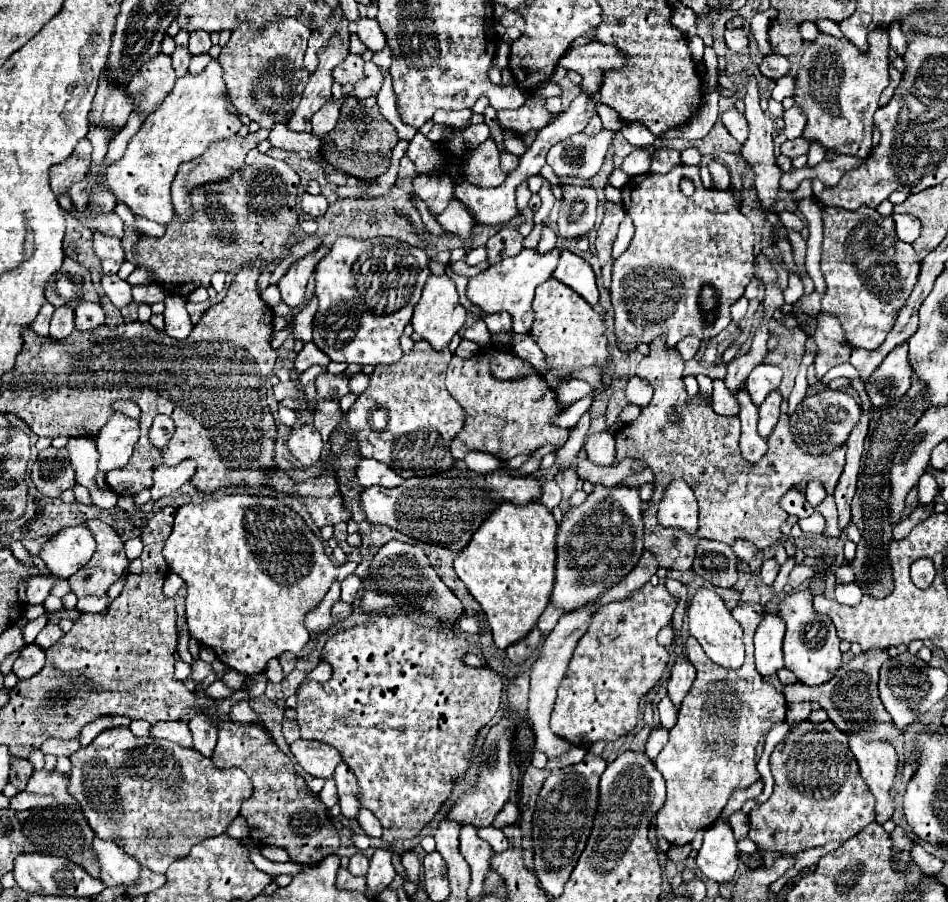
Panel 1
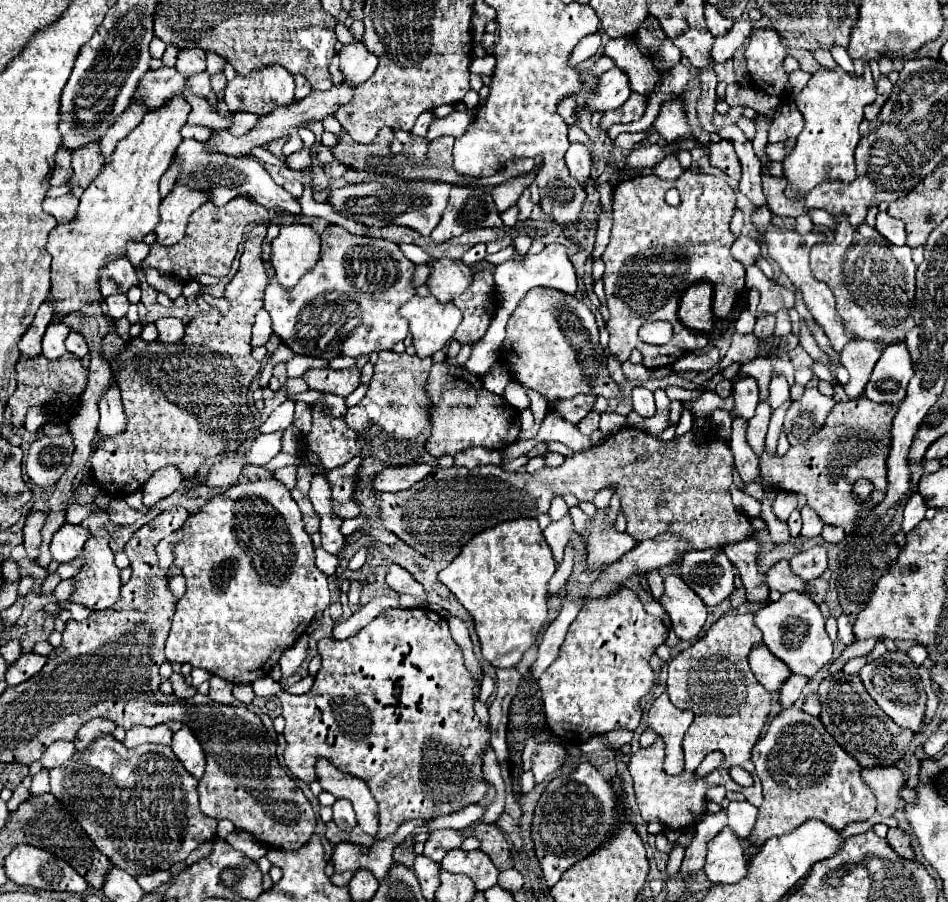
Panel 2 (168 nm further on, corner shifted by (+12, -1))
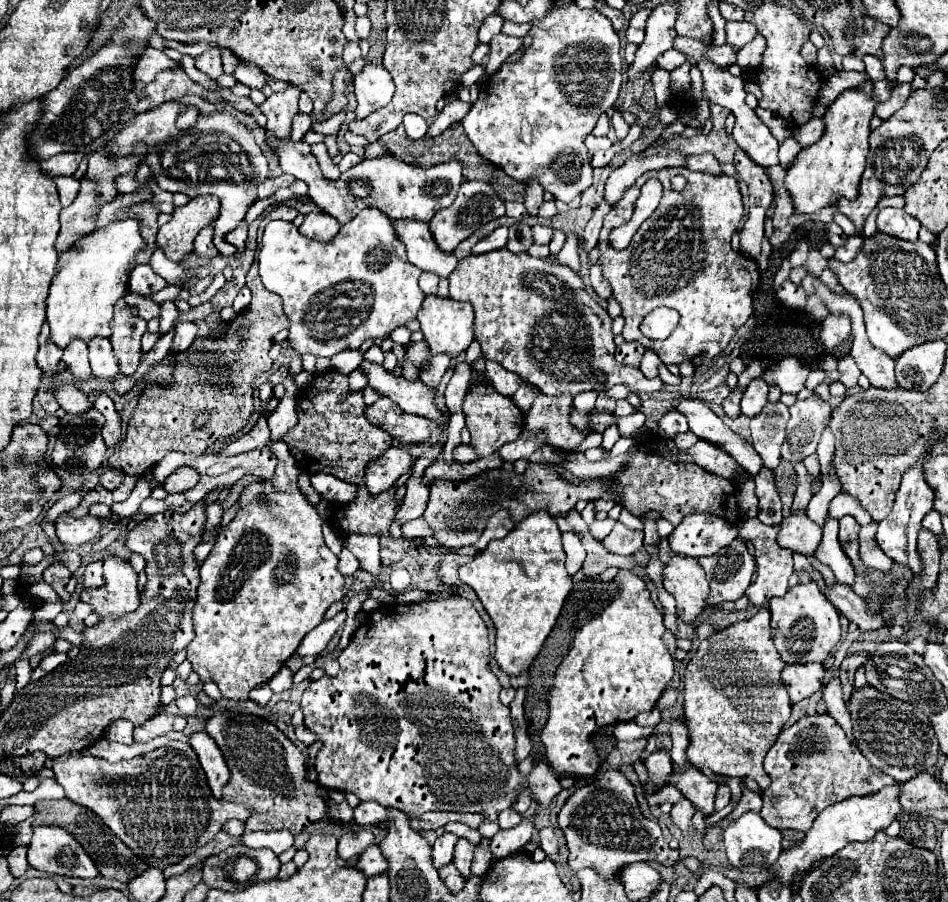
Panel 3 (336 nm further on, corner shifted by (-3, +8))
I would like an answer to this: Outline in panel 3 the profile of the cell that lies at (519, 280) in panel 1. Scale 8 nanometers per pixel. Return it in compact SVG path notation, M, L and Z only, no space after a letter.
M399 220L399 222L393 222L393 226L399 238L403 238L403 244L407 246L407 258L411 264L419 266L425 272L433 272L439 278L449 278L459 258L453 252L443 252L437 246L425 222Z

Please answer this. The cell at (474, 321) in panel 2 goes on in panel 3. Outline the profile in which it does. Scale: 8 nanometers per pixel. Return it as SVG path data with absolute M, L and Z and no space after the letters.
M499 248L481 256L471 254L463 258L449 278L449 296L455 300L467 300L475 310L475 338L489 360L499 362L507 370L521 376L521 380L533 384L537 390L549 396L569 392L571 396L597 390L605 392L615 384L629 386L635 394L657 392L665 386L661 378L645 378L641 370L619 366L615 362L613 320L605 308L601 308L585 290L579 274L567 270L567 266L555 266L545 258L533 258L527 252L511 254L507 248Z

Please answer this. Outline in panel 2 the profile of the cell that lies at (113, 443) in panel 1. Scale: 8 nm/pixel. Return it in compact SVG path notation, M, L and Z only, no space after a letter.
M110 381L110 385L104 389L100 397L100 423L98 433L100 437L112 437L118 435L118 431L124 431L124 411L120 401L120 389L114 385L116 381Z

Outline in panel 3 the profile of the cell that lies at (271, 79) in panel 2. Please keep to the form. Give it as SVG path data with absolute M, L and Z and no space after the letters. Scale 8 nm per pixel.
M289 84L285 90L273 92L263 104L259 104L259 110L267 116L267 128L275 136L289 138L291 118L297 114L299 96L301 96L301 88Z

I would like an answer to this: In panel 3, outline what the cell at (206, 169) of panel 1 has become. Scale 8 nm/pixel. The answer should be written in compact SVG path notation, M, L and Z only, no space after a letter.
M195 196L183 206L175 206L171 220L157 232L157 244L171 262L185 260L193 250L193 240L219 214L219 198Z

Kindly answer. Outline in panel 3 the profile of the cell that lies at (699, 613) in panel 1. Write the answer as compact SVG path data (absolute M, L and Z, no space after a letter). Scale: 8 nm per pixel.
M673 556L663 574L663 586L677 602L677 616L685 624L695 624L705 612L709 582L695 558Z

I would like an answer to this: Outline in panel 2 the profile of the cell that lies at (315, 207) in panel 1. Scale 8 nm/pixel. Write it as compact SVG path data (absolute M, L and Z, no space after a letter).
M184 139L180 143L180 147L176 149L176 159L180 161L180 173L178 173L176 181L190 185L192 189L206 191L210 201L216 203L218 207L232 201L234 197L244 195L246 199L252 199L254 203L260 203L264 207L274 207L274 209L280 209L280 211L290 213L290 215L300 213L298 199L294 199L288 191L278 187L272 181L272 177L268 175L268 171L262 167L262 163L258 163L250 157L242 157L242 159L224 157L220 153L210 153L206 143L200 143L194 139Z

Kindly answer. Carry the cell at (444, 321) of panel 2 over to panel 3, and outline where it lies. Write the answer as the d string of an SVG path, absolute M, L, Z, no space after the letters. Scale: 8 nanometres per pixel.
M427 296L417 314L417 320L421 322L421 330L425 334L431 354L451 354L451 358L455 358L457 354L467 350L469 344L473 342L473 306L469 302Z

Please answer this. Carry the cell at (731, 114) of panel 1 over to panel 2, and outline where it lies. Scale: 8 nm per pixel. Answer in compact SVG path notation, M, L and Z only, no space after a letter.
M720 141L710 145L710 163L712 167L718 167L720 171L724 171L728 177L740 181L740 161L730 141Z

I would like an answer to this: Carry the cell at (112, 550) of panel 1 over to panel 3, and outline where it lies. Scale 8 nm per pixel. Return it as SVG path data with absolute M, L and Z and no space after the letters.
M111 554L103 560L105 584L101 588L85 588L81 592L81 602L93 606L93 610L103 618L107 614L127 614L139 606L137 592L137 572L133 566Z

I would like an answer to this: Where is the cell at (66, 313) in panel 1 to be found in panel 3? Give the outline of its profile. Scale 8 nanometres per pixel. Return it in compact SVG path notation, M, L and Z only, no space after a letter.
M73 338L71 344L65 348L63 362L67 364L67 370L77 380L87 380L91 376L91 368L87 360L87 344L81 338Z

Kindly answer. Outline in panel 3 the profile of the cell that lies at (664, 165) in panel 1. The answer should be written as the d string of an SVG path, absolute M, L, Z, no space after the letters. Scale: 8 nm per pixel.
M697 154L697 156L687 156L689 170L699 170L699 172L709 172L709 174L721 174L721 166L713 154Z

